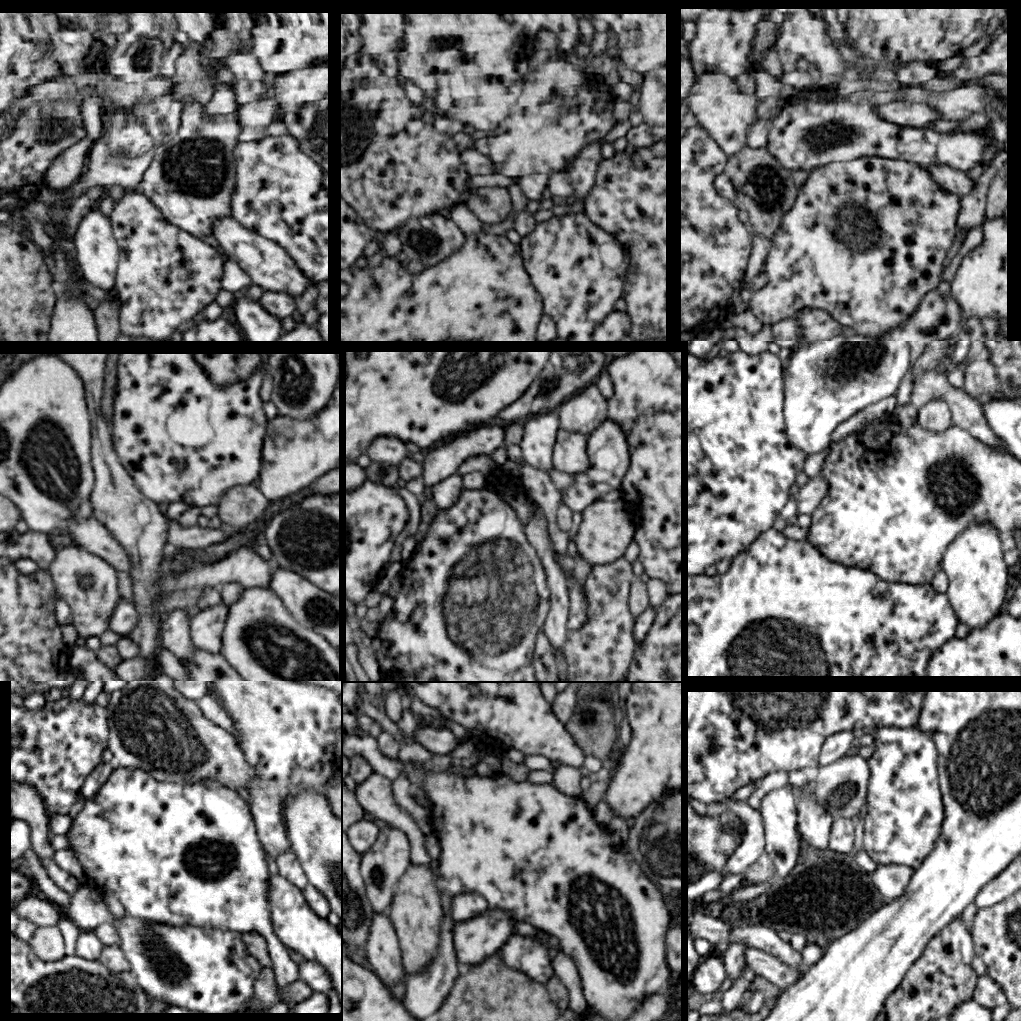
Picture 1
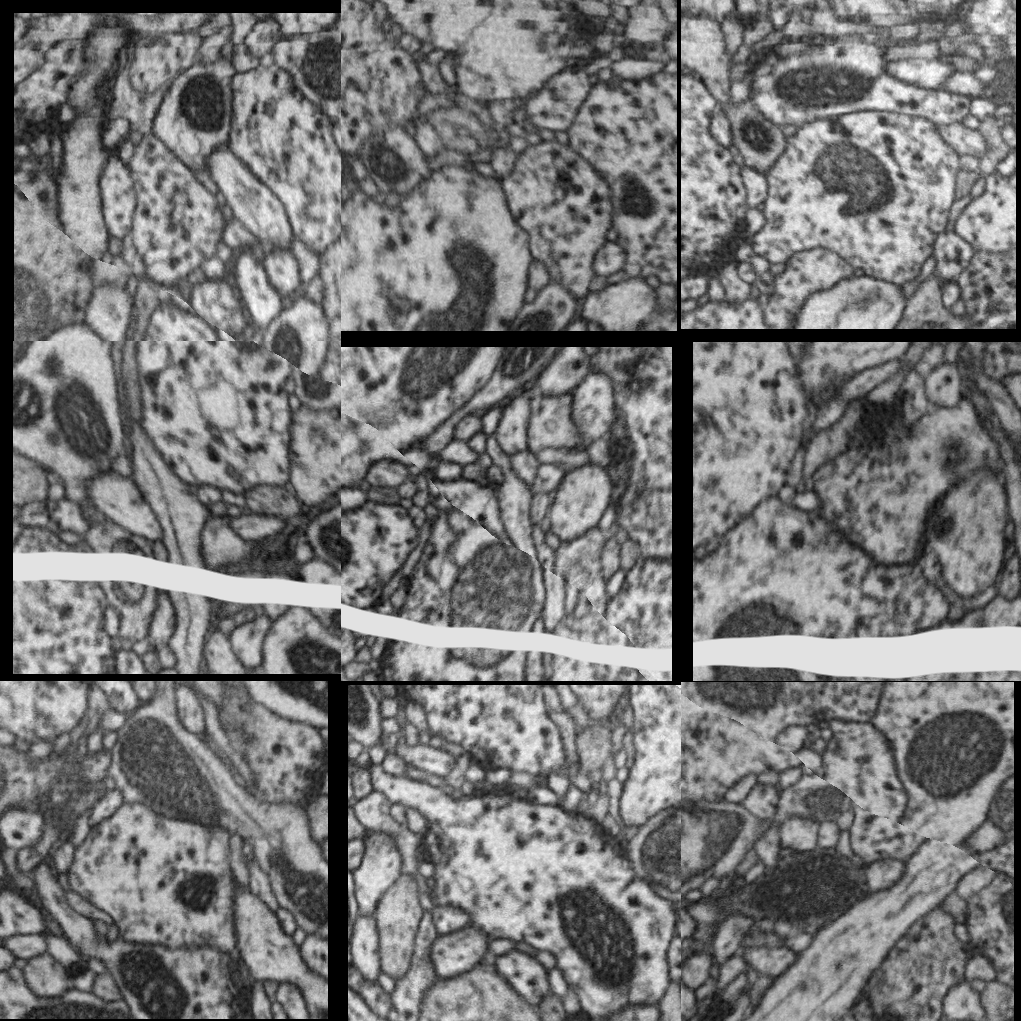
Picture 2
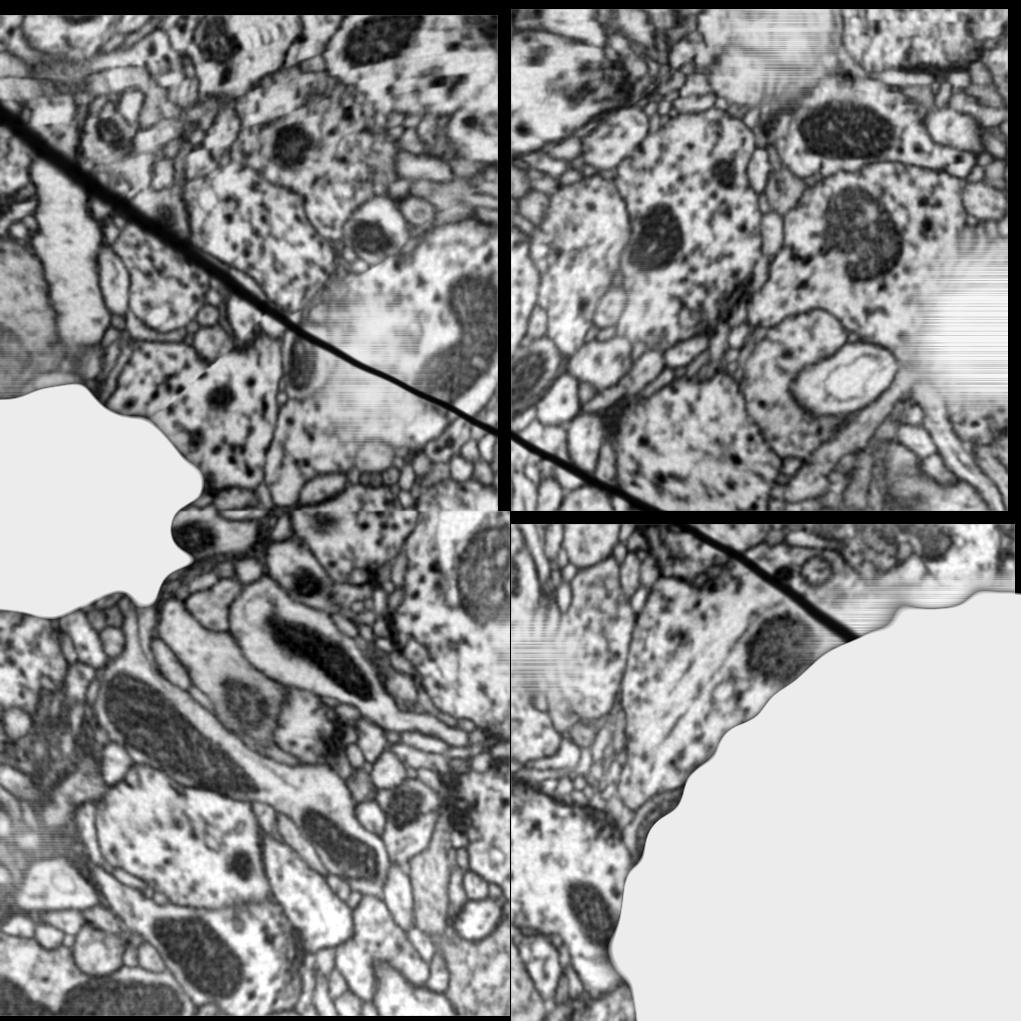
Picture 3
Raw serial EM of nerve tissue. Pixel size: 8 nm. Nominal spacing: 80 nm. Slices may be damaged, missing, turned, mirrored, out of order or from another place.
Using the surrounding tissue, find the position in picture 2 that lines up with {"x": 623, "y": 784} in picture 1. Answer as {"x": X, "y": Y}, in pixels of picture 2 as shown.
{"x": 626, "y": 802}

